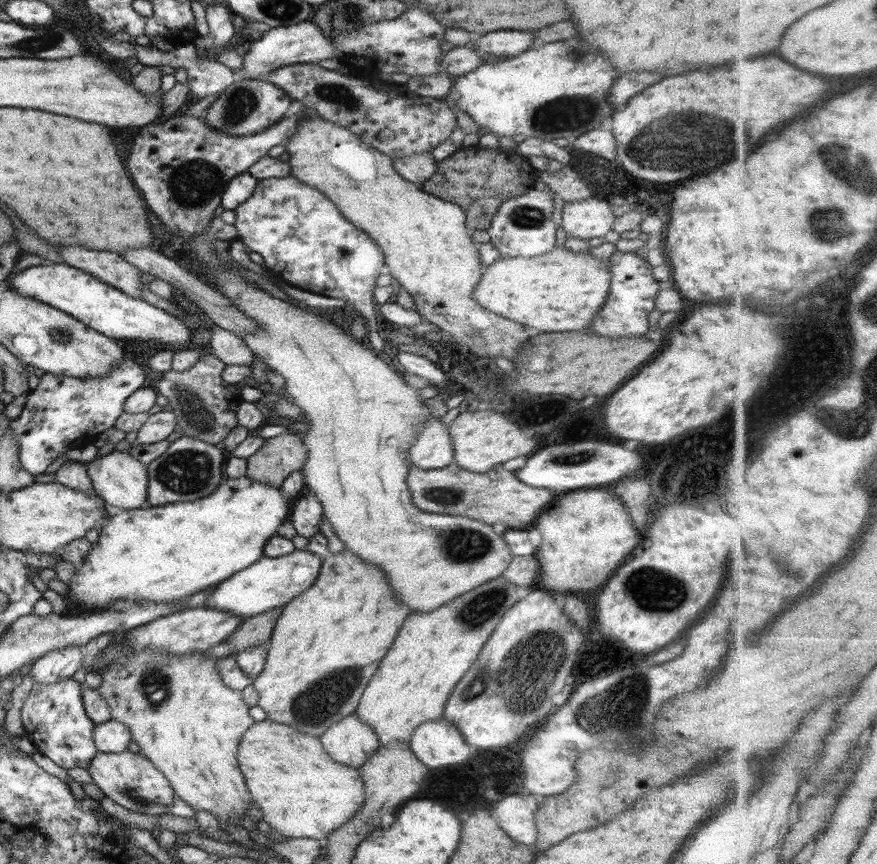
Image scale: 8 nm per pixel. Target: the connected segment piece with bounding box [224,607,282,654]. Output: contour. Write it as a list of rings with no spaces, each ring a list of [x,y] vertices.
[[[282,607],[243,619],[242,624],[230,634],[230,638],[224,641],[234,645],[234,654],[252,646],[268,645],[281,614]]]

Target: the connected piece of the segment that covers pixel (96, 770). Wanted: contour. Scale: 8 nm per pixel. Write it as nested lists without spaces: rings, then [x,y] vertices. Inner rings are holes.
[[[126,750],[118,754],[106,754],[98,751],[87,770],[92,777],[92,783],[96,784],[106,797],[132,812],[148,815],[168,814],[174,803],[175,793],[170,781],[141,753]]]

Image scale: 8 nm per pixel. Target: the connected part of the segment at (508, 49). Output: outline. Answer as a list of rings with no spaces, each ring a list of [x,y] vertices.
[[[502,30],[492,33],[485,33],[484,35],[473,36],[474,42],[476,41],[481,57],[485,57],[484,53],[491,54],[492,56],[502,57],[506,59],[518,56],[522,52],[535,47],[535,34],[532,31],[510,31]]]

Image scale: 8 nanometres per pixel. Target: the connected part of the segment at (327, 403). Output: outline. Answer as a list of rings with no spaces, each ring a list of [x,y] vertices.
[[[206,223],[200,231],[184,236],[185,249],[190,249],[193,258],[202,264],[208,280],[229,302],[240,313],[258,322],[258,333],[246,333],[243,340],[258,360],[285,378],[283,391],[288,392],[294,404],[304,412],[302,419],[308,424],[308,431],[301,435],[308,452],[301,470],[304,484],[309,494],[322,504],[323,514],[344,543],[345,550],[368,564],[376,564],[388,574],[386,578],[396,600],[406,604],[410,612],[432,612],[455,597],[499,578],[513,556],[502,534],[496,534],[493,526],[465,516],[428,513],[412,504],[412,493],[405,481],[411,462],[408,452],[422,424],[432,416],[419,389],[406,383],[389,357],[355,339],[347,328],[275,298],[234,270],[232,262],[225,262],[218,255],[214,247],[216,239],[206,237],[210,225]]]

